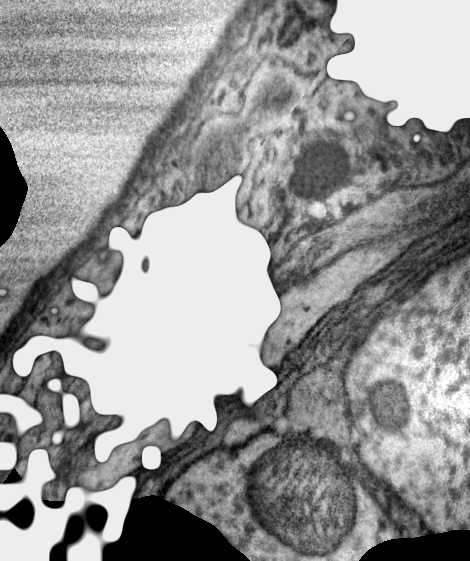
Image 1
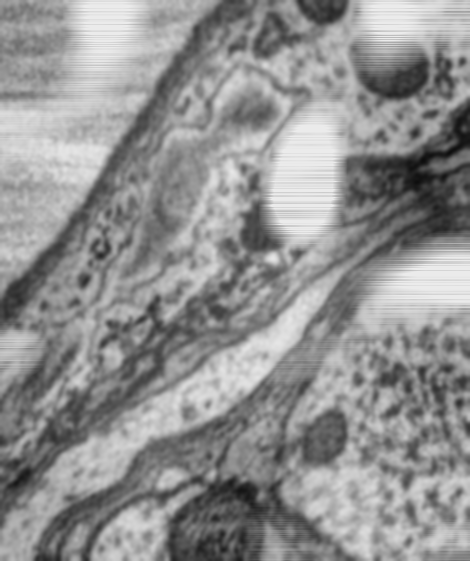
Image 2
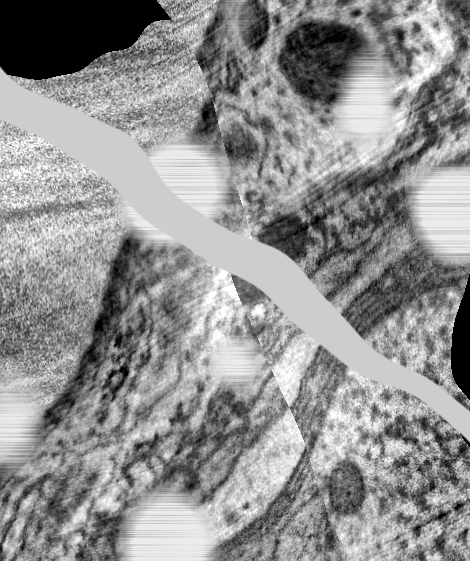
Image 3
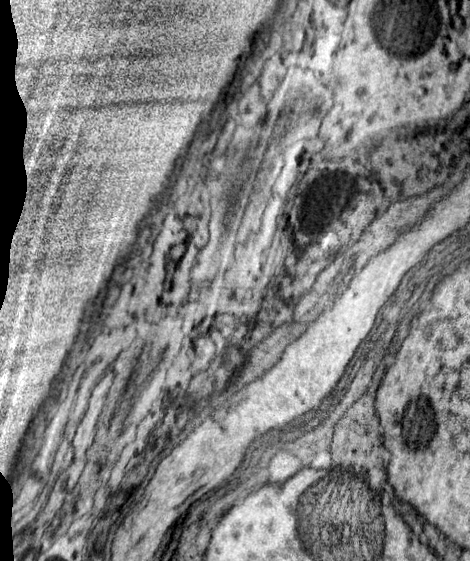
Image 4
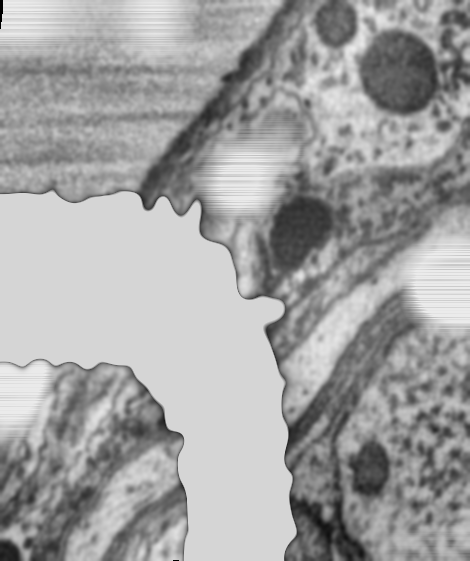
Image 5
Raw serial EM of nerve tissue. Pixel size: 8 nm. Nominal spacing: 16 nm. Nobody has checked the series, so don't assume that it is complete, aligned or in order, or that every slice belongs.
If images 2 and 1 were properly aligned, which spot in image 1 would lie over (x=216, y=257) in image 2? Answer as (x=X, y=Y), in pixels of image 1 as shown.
(x=268, y=205)

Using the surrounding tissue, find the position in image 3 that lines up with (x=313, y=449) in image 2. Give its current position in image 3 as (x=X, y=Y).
(x=338, y=498)

